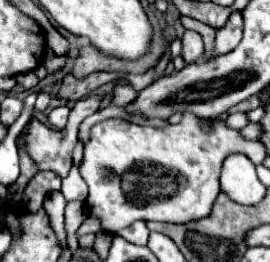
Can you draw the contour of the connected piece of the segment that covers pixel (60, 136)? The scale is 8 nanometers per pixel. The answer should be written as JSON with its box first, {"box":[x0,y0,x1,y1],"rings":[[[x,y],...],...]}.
{"box":[23,95,101,177],"rings":[[[93,95],[93,97],[87,97],[87,99],[81,99],[75,103],[75,107],[71,109],[71,115],[69,115],[69,121],[67,121],[67,127],[61,129],[61,131],[51,131],[47,129],[43,123],[39,123],[35,117],[27,123],[27,129],[25,129],[25,141],[23,141],[23,147],[25,151],[29,153],[29,157],[37,163],[37,169],[39,171],[55,171],[59,177],[67,177],[71,165],[73,165],[73,159],[71,159],[71,153],[73,153],[73,147],[77,143],[77,133],[79,133],[79,125],[85,117],[93,115],[99,105],[101,105],[101,95]]]}

